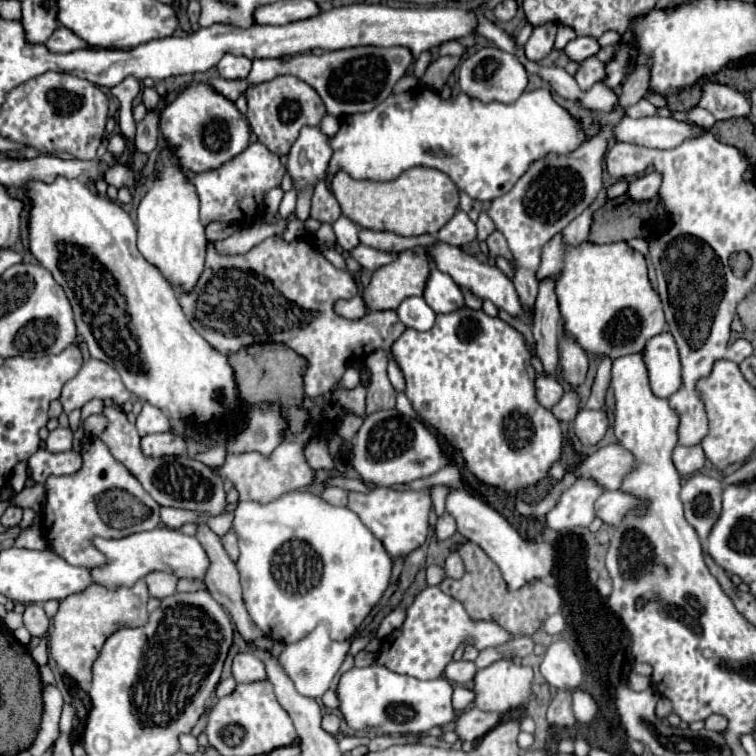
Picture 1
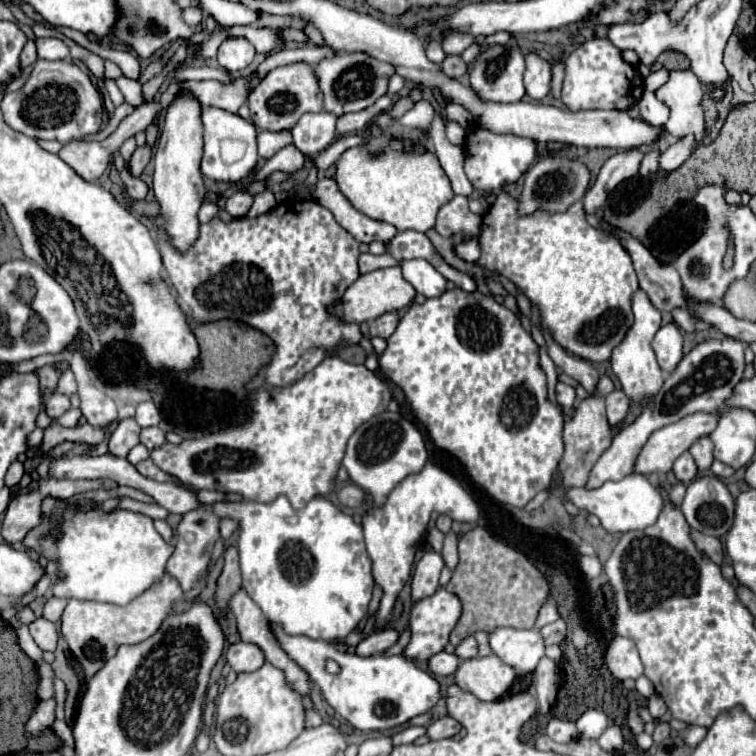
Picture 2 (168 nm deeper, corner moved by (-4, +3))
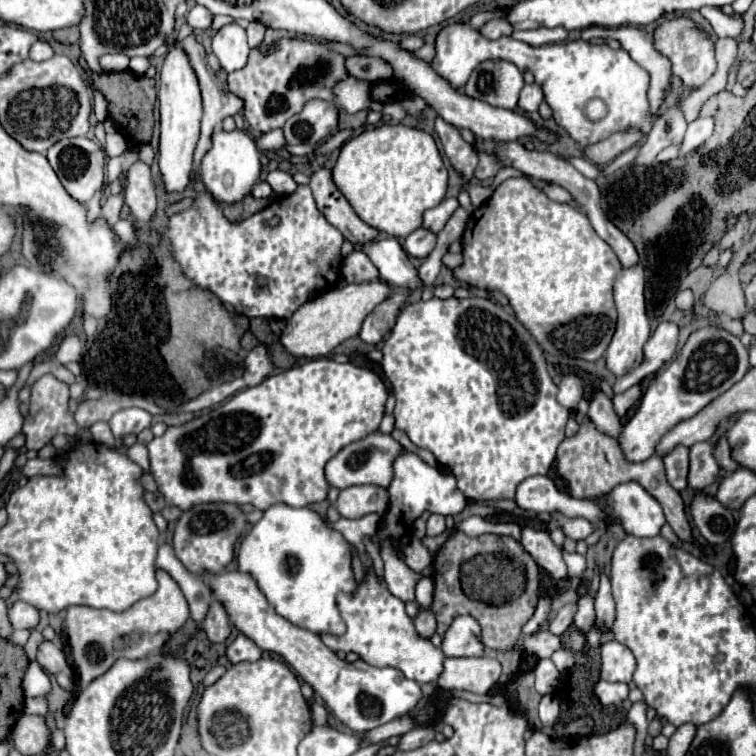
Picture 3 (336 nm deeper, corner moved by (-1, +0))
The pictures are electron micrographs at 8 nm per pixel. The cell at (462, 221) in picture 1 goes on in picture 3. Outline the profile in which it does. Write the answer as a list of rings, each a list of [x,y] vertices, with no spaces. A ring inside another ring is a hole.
[[[444,199],[440,205],[428,209],[424,215],[422,215],[422,227],[434,231],[434,233],[440,233],[442,227],[446,225],[446,221],[450,219],[450,215],[458,209],[458,199]]]

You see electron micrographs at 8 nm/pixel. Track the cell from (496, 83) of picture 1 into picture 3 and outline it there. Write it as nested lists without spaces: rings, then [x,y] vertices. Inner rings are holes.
[[[484,61],[472,71],[464,87],[464,93],[492,107],[516,109],[522,87],[524,87],[524,77],[514,63]]]

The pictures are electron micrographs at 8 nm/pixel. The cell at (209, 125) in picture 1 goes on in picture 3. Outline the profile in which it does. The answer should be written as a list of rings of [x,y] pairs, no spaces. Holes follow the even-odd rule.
[[[216,129],[212,135],[212,149],[202,159],[202,177],[206,189],[212,193],[212,197],[218,203],[238,203],[244,197],[250,195],[252,187],[260,179],[260,153],[256,149],[256,143],[240,129],[234,129],[230,133]]]

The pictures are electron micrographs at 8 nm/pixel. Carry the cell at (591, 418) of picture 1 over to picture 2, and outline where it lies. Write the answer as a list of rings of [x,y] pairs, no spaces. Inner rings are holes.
[[[621,390],[611,392],[611,394],[605,398],[605,402],[607,402],[607,420],[609,420],[611,426],[619,424],[619,422],[625,418],[625,414],[627,414],[627,410],[629,410],[629,406],[631,406],[629,398],[627,398]]]

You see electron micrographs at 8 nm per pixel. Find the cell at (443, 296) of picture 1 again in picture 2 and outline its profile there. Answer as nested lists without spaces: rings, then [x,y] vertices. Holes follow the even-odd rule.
[[[405,260],[401,262],[403,278],[423,294],[425,298],[437,298],[447,290],[447,280],[427,260]]]

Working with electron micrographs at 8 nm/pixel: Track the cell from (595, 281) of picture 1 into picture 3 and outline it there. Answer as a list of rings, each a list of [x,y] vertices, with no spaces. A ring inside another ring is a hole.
[[[512,177],[500,183],[494,189],[492,197],[478,207],[478,211],[474,209],[462,241],[464,261],[452,271],[452,275],[460,283],[468,283],[470,287],[500,291],[514,309],[516,319],[532,333],[536,343],[546,353],[578,357],[584,361],[596,361],[604,355],[616,329],[618,315],[614,307],[612,283],[622,265],[616,259],[612,247],[604,239],[600,239],[596,231],[592,231],[592,225],[588,223],[588,217],[584,213],[568,203],[550,201],[526,177]]]

